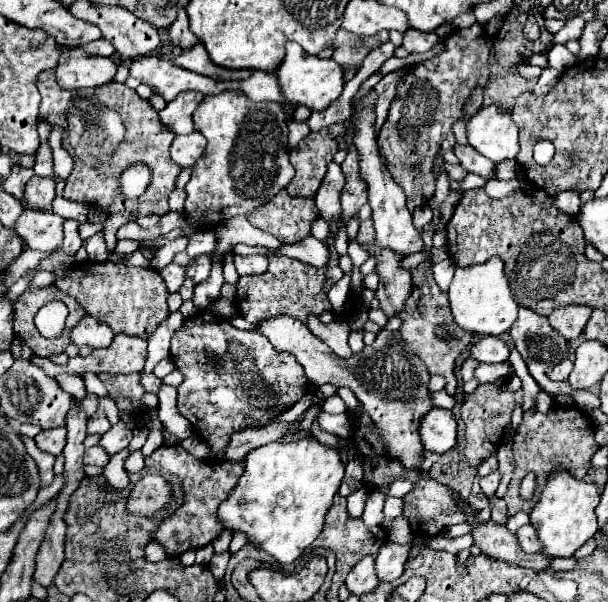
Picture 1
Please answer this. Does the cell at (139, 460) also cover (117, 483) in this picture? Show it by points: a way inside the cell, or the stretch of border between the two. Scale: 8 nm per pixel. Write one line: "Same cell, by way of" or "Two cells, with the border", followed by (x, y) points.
Two cells, with the border (130, 475), (128, 474), (128, 472), (126, 472), (126, 469), (124, 468), (124, 463), (126, 459), (130, 456), (131, 452)

